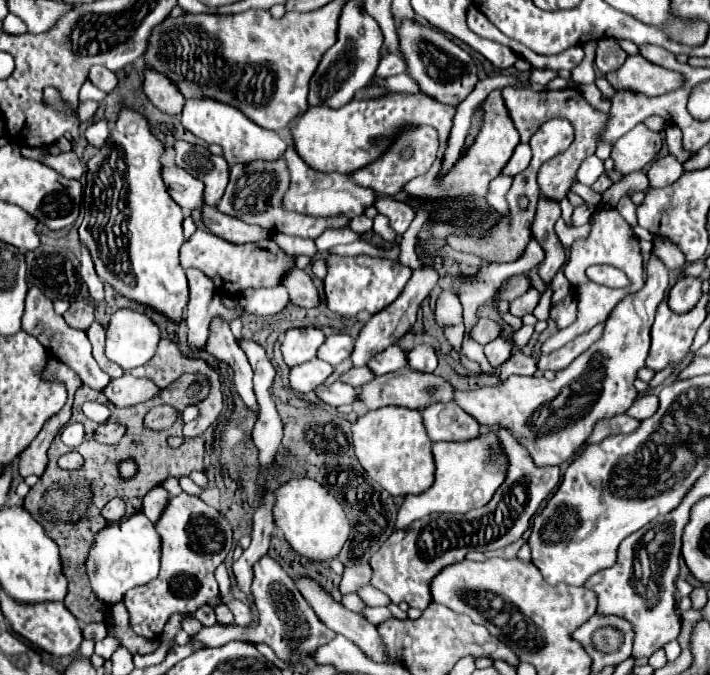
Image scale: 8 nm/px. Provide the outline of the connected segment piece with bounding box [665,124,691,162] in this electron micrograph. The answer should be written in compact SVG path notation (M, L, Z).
M669 124L669 126L665 128L665 142L667 142L667 146L669 146L669 152L671 152L673 156L677 156L681 162L685 162L687 158L691 158L691 152L683 150L683 144L681 144L681 130L679 130L679 126Z

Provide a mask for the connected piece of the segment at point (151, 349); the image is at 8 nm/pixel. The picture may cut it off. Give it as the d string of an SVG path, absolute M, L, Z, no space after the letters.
M119 310L107 326L105 354L123 370L131 370L147 364L155 356L159 340L161 332L147 314Z

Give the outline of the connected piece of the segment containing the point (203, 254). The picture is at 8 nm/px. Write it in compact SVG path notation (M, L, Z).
M195 230L195 234L181 246L181 266L183 268L199 268L201 272L205 272L213 282L217 292L223 296L239 296L245 288L273 288L279 286L283 274L293 266L293 258L287 256L271 238L269 240L261 240L261 242L253 242L253 244L233 244L233 242L225 242L219 236L213 236L209 230Z

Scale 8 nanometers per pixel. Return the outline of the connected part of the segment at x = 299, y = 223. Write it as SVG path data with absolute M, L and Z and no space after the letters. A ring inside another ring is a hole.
M285 158L281 160L255 160L253 164L235 164L231 168L231 180L225 190L225 196L219 200L217 210L223 214L235 216L247 224L257 224L269 232L283 232L291 236L301 236L301 238L319 238L325 230L329 228L347 228L349 218L347 216L329 216L329 218L313 218L297 212L287 212L281 208L281 198L289 190L289 170L285 164Z

